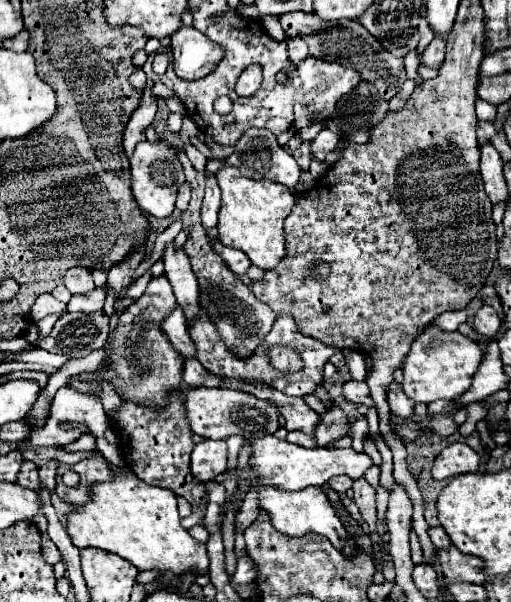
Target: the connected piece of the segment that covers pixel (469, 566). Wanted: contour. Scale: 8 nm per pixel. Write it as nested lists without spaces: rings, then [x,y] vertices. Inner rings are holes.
[[[454,545],[450,549],[438,549],[438,561],[442,565],[444,581],[470,581],[484,585],[484,571],[482,559],[460,553]]]

